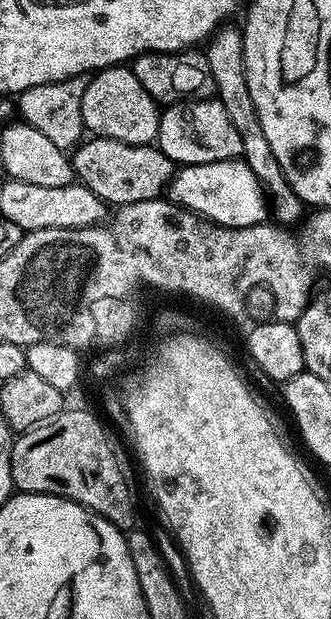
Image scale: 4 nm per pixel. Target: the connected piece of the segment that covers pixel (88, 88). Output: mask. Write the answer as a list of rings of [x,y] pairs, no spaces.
[[[117,65],[95,72],[85,82],[80,112],[84,118],[85,128],[93,136],[127,143],[151,144],[156,138],[160,124],[161,108],[157,100],[146,91],[142,81],[138,81],[131,66]]]

